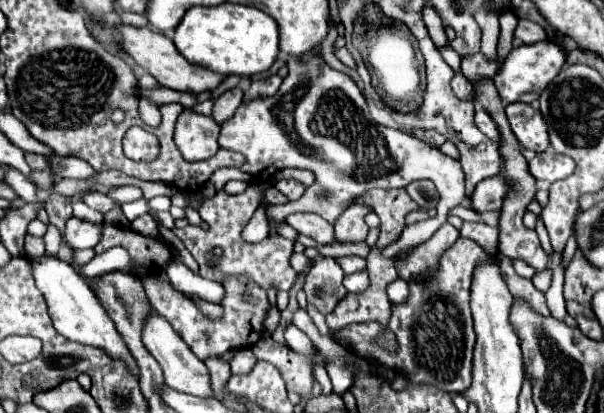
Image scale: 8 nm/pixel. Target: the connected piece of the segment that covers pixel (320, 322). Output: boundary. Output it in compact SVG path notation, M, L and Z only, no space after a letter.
M308 304L308 314L310 314L310 318L314 320L314 324L318 326L318 330L322 332L322 334L328 334L328 326L326 326L326 320L324 320L324 314L320 314L312 304Z

